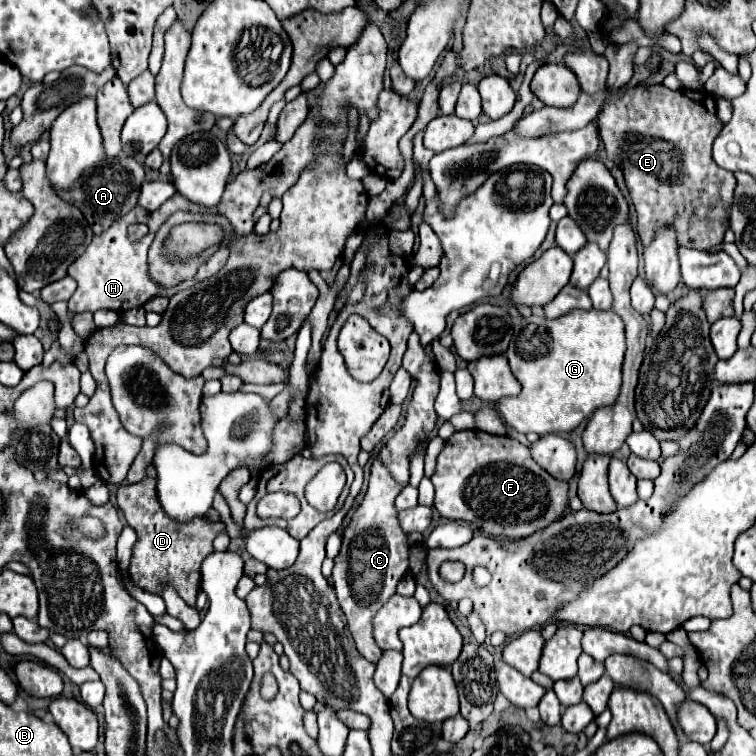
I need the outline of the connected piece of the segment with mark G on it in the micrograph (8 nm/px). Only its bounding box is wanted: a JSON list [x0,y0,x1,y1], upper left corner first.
[496,311,624,433]

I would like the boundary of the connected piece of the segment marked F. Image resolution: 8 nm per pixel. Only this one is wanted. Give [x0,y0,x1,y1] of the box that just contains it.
[432,429,568,539]

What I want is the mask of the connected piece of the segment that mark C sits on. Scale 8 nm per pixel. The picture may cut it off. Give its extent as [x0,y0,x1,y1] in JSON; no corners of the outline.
[332,459,408,663]

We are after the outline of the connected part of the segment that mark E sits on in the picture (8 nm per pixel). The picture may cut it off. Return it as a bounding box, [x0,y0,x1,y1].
[598,85,736,247]

